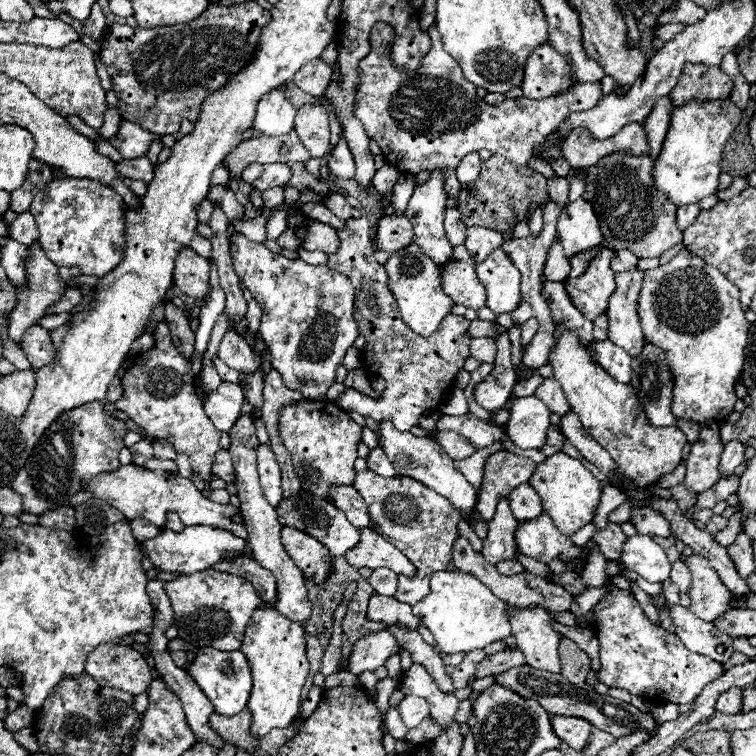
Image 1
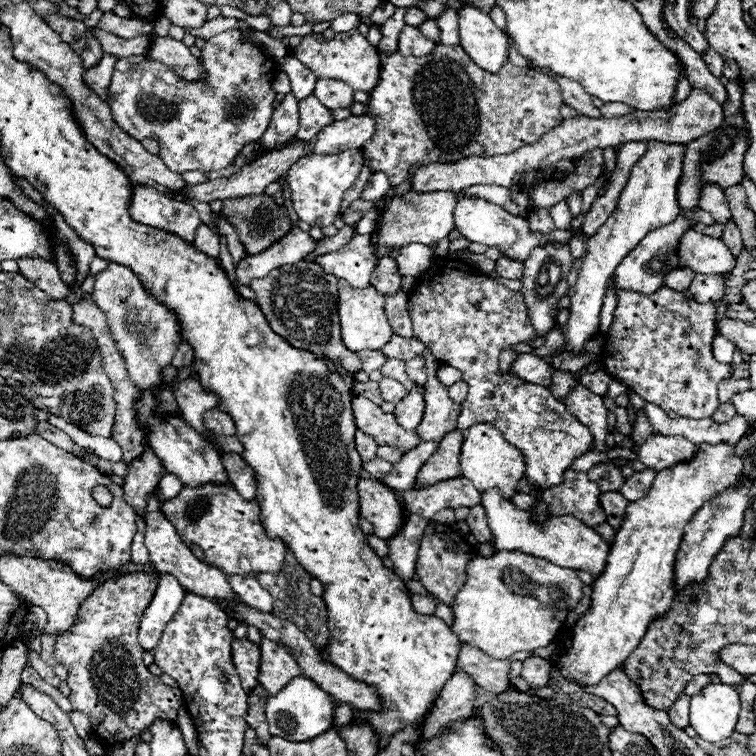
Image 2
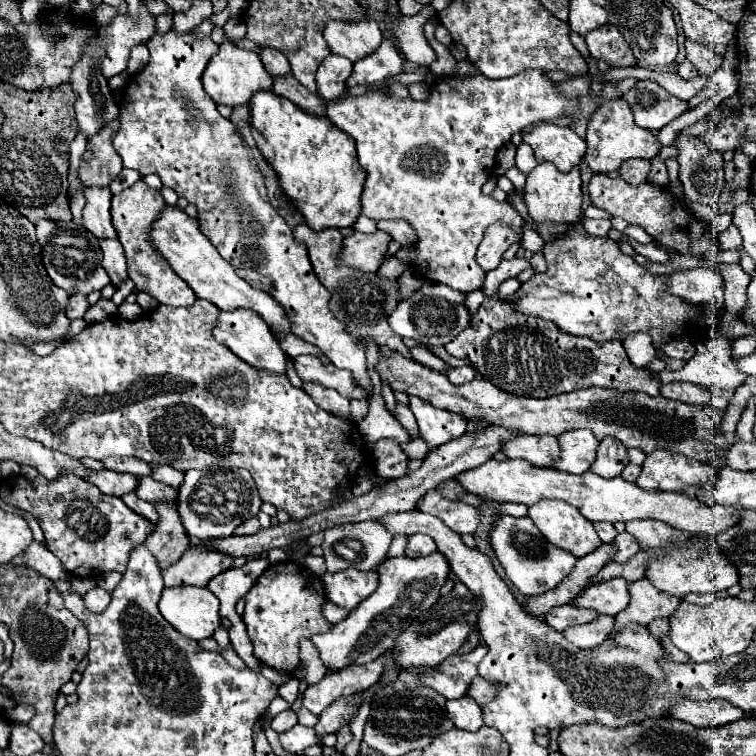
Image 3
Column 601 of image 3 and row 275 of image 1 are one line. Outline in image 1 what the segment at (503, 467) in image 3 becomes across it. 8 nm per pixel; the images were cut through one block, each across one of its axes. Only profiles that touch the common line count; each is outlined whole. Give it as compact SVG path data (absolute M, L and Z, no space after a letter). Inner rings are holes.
M502 248L494 250L482 264L476 264L476 276L486 288L486 306L496 314L514 312L520 304L520 272Z

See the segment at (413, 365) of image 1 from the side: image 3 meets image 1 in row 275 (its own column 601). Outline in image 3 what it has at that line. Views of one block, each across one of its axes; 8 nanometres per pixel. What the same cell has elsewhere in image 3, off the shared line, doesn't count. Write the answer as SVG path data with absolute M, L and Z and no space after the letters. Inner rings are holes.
M486 298L482 302L478 312L472 316L468 328L464 328L452 342L446 344L446 352L450 356L468 360L488 382L502 388L504 392L510 392L516 396L526 396L526 398L548 398L554 394L574 392L574 390L592 388L592 386L618 388L622 392L628 392L628 390L646 392L650 396L656 396L660 390L660 384L650 378L648 368L638 370L636 366L632 366L622 342L618 342L618 340L594 342L586 336L566 334L554 322L538 318L538 316L522 314L510 302L498 302L496 298Z

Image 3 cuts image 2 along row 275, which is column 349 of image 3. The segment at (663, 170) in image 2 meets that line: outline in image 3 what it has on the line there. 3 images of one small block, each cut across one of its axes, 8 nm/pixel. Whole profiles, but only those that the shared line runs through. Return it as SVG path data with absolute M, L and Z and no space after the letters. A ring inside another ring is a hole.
M342 570L338 574L326 572L320 580L324 584L326 598L346 610L354 610L378 586L376 572L358 572L358 570Z

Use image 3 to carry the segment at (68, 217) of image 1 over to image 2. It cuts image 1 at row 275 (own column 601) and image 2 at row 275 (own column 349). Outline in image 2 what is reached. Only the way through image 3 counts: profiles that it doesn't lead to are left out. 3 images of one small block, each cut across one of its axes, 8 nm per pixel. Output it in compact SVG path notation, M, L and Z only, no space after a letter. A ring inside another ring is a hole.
M110 262L108 268L96 276L92 300L106 314L112 338L120 354L124 356L126 368L130 372L130 380L134 380L138 388L160 386L162 368L172 362L176 348L182 342L176 316L156 298L150 298L150 294L146 294L140 280L130 268L114 262Z

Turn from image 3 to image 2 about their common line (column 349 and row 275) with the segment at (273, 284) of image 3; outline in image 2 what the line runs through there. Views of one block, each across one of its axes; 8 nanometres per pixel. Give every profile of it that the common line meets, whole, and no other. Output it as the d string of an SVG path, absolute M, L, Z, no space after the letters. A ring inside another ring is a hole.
M356 234L346 246L336 252L328 252L316 258L328 274L336 276L338 280L344 278L354 288L370 286L370 274L376 266L378 258L374 256L374 246L370 244L370 236Z

